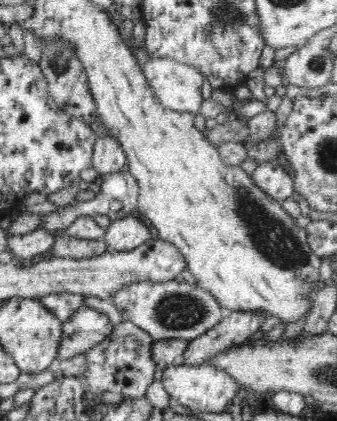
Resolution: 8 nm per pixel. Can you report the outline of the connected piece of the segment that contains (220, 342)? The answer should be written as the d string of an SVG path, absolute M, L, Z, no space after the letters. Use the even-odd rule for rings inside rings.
M229 311L208 332L189 341L180 362L202 365L210 357L246 342L266 322L264 311Z

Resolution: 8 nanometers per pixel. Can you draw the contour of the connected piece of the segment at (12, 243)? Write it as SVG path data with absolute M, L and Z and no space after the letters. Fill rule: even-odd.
M42 228L26 235L10 235L8 232L7 238L8 250L15 256L15 260L30 263L40 259L41 254L50 250L55 235Z

